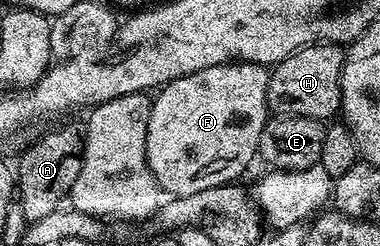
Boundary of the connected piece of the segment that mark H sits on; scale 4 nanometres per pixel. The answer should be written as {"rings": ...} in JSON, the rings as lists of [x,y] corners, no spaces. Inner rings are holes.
{"rings":[[[312,43],[310,47],[303,47],[274,64],[269,71],[271,80],[267,86],[268,108],[276,116],[296,115],[320,121],[338,116],[343,102],[341,73],[344,54],[342,46],[333,43]]]}

